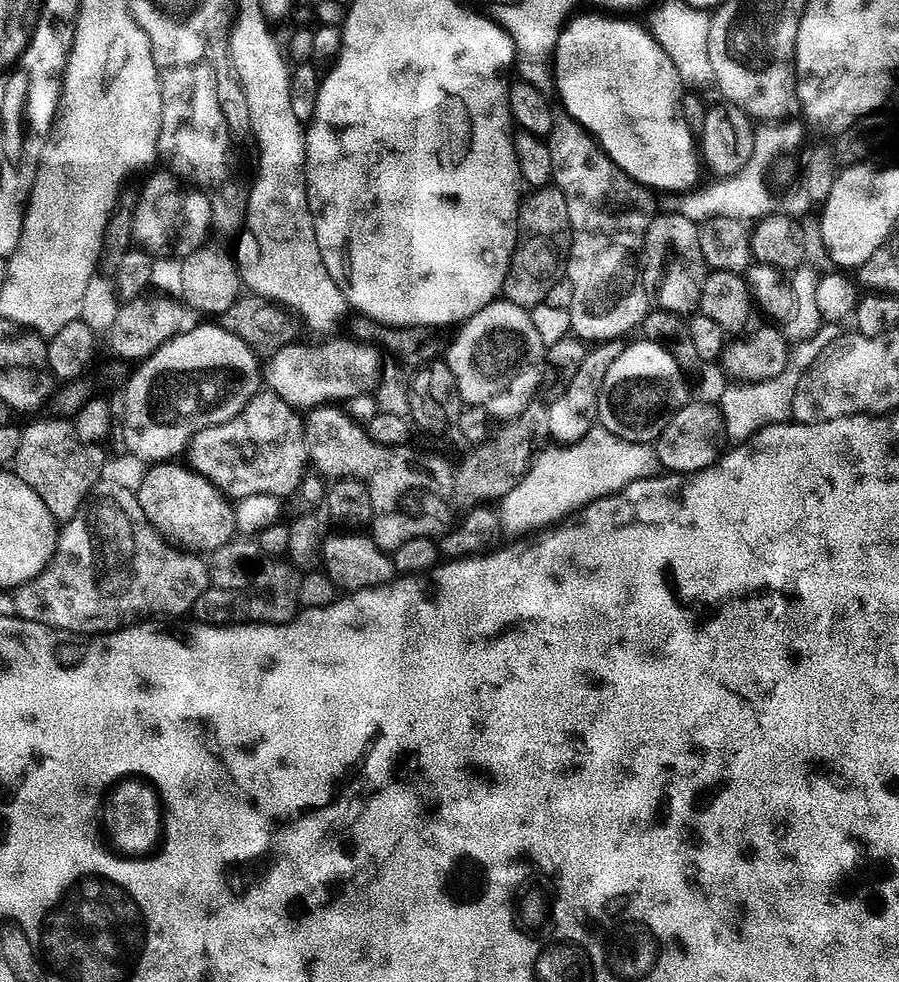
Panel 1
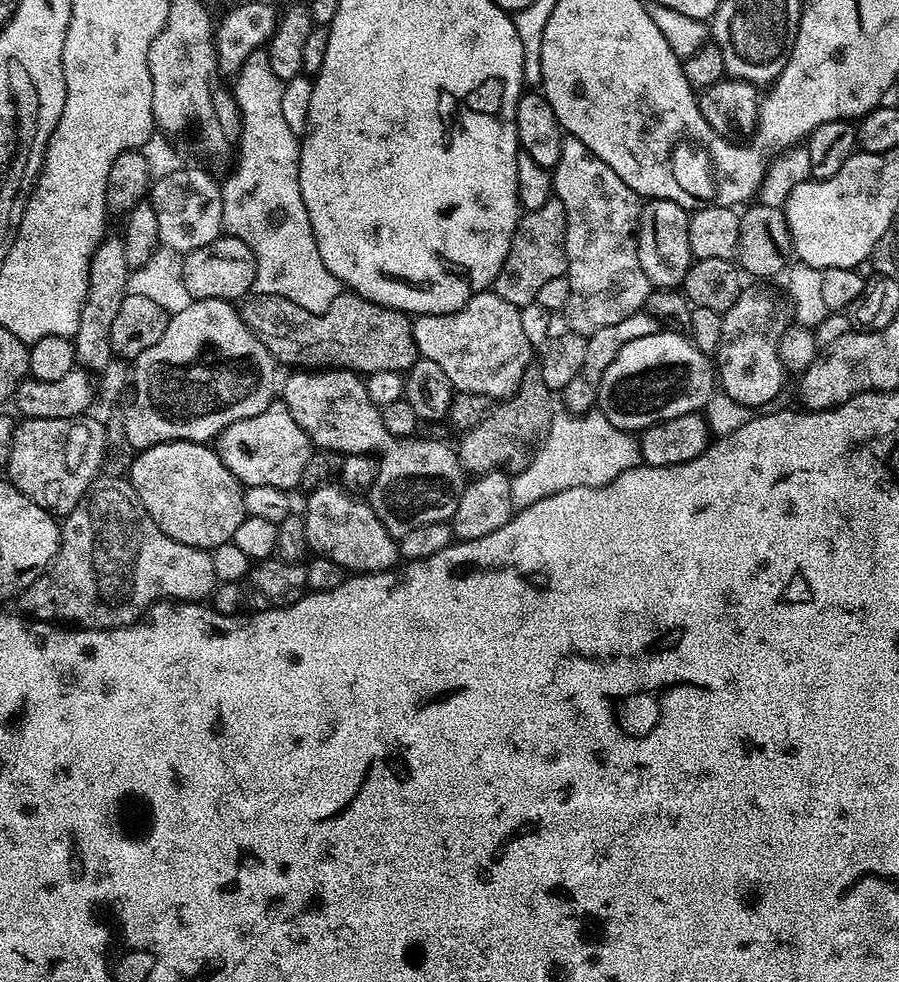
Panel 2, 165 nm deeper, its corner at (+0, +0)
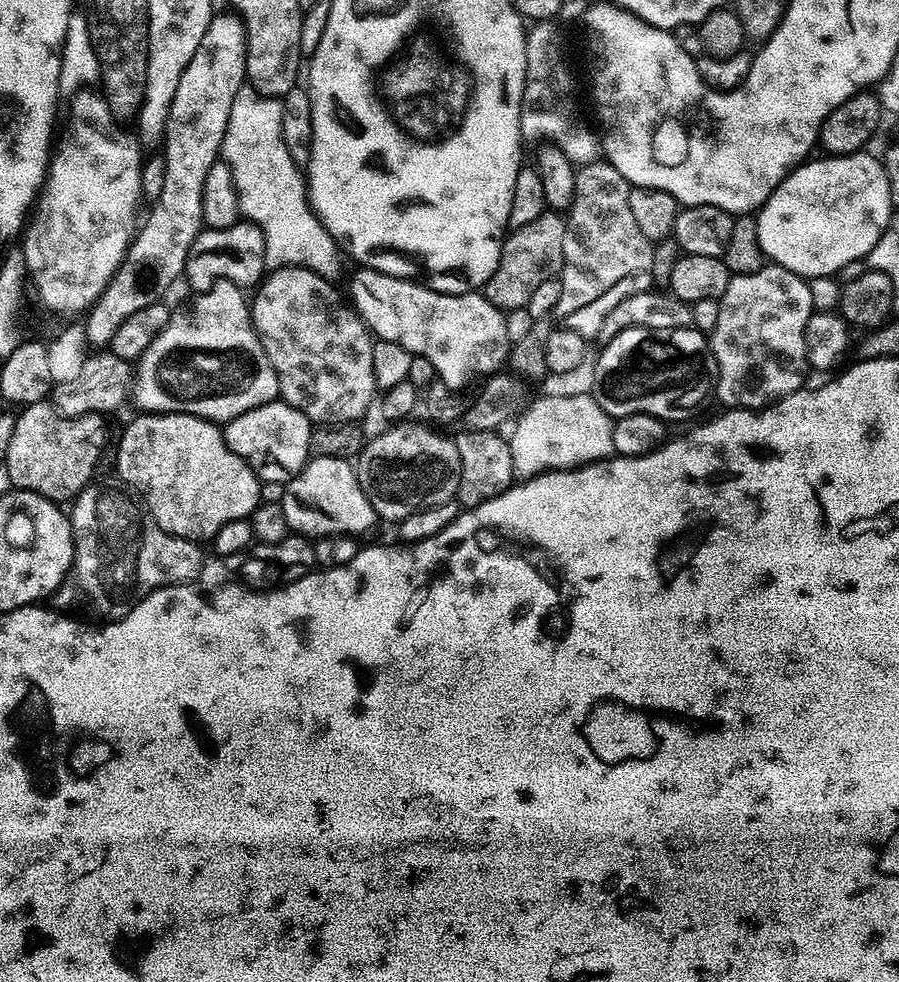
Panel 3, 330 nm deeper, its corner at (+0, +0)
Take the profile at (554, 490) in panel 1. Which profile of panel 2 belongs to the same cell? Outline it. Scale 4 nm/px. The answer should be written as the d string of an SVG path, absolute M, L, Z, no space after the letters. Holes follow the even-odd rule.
M591 410L583 414L563 415L553 415L552 424L543 437L542 443L532 453L528 463L511 477L510 498L513 509L519 510L526 506L534 506L534 502L550 494L558 494L562 490L570 490L578 486L597 488L610 483L614 478L618 478L618 474L637 467L641 463L637 437L633 433L625 432L624 429L614 426L604 417L603 412Z

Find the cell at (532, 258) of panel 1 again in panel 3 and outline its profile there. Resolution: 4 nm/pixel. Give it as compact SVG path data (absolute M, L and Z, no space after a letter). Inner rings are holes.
M546 210L534 222L526 222L526 226L513 229L504 237L504 245L500 251L498 270L490 274L485 282L482 294L495 308L511 310L527 308L530 294L542 286L542 282L554 280L564 269L564 233L566 220L555 211Z

